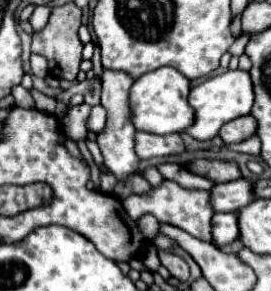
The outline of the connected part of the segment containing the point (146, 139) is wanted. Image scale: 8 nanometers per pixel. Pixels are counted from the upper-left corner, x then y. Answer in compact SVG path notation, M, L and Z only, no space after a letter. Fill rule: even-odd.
M136 132L136 154L140 160L150 160L158 156L176 156L184 152L184 142L180 134L148 134Z

